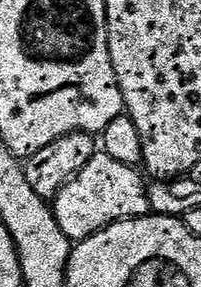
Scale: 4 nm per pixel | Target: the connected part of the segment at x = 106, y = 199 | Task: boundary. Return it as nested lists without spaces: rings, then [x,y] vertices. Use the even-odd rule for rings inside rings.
[[[102,150],[97,151],[96,156],[90,158],[90,162],[86,162],[86,166],[82,166],[82,170],[78,170],[76,176],[66,182],[55,200],[51,201],[52,212],[62,234],[66,234],[70,241],[79,242],[90,239],[94,233],[120,220],[136,220],[149,215],[149,185],[145,177],[136,171],[133,165],[114,162],[114,158]]]

